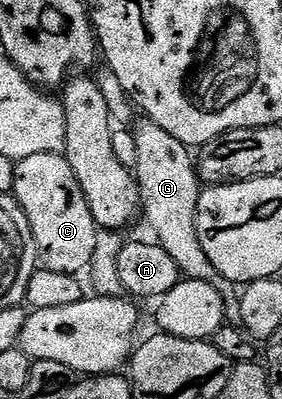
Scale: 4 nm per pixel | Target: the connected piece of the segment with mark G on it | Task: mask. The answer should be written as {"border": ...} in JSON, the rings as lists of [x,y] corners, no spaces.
{"border":[[[146,119],[140,120],[140,122],[140,125],[136,124],[133,129],[137,143],[137,163],[133,176],[139,187],[141,217],[147,220],[147,225],[151,228],[152,235],[150,234],[150,236],[173,258],[173,263],[177,263],[180,274],[186,280],[209,283],[213,287],[217,287],[227,308],[227,321],[232,325],[242,326],[240,294],[237,292],[236,286],[232,282],[226,281],[215,270],[213,263],[209,263],[209,255],[205,255],[205,247],[201,247],[201,239],[197,239],[197,203],[201,192],[201,182],[199,174],[195,171],[195,157],[192,150],[188,146],[182,145],[177,139],[173,139],[173,135],[169,135],[169,131],[161,131],[161,127],[157,127],[157,123]]]}

